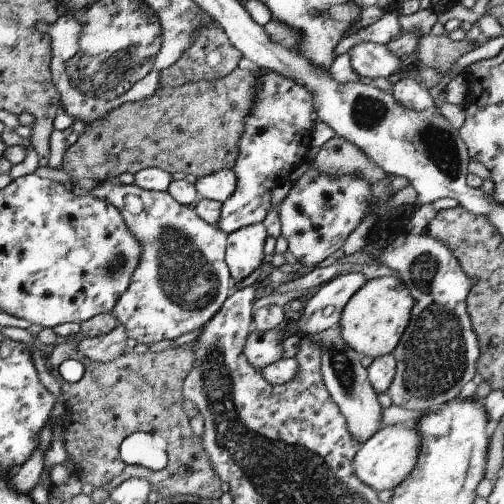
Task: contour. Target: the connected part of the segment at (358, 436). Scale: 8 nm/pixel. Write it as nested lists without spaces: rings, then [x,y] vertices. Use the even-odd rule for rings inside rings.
[[[339,321],[319,334],[312,334],[311,340],[319,346],[321,358],[318,360],[317,368],[321,372],[321,380],[331,400],[337,404],[339,414],[345,418],[347,432],[353,436],[353,440],[357,440],[359,444],[365,444],[367,439],[381,428],[382,408],[377,402],[371,385],[367,382],[366,368],[361,366],[363,355],[349,348],[341,340]]]

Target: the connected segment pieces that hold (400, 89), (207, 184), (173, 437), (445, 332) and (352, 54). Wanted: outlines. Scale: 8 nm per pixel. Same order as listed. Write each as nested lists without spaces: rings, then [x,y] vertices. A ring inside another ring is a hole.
[[[417,78],[399,79],[391,85],[391,91],[393,99],[407,110],[421,112],[433,106],[431,96]]]
[[[221,168],[213,174],[198,178],[194,187],[198,199],[209,199],[222,203],[235,188],[235,176],[233,176],[231,169]]]
[[[67,338],[57,343],[51,350],[48,361],[51,369],[49,374],[53,376],[59,385],[61,397],[65,402],[65,416],[61,418],[64,429],[63,446],[65,452],[71,458],[73,473],[81,483],[89,482],[94,488],[103,488],[112,491],[115,486],[129,478],[139,478],[149,482],[153,490],[160,498],[169,498],[173,495],[191,495],[218,499],[222,494],[219,485],[222,483],[211,470],[205,456],[205,450],[201,446],[201,439],[189,428],[188,416],[183,410],[182,384],[191,366],[193,366],[193,346],[189,343],[179,348],[169,348],[159,354],[153,354],[148,350],[143,354],[135,354],[130,351],[121,353],[117,358],[109,362],[91,362],[79,352],[75,352],[75,340]],[[67,358],[77,359],[82,363],[84,372],[82,378],[74,383],[68,383],[59,376],[57,368]],[[132,432],[151,432],[161,434],[165,442],[169,444],[167,449],[167,463],[161,470],[152,471],[145,467],[125,464],[119,458],[119,445],[122,438],[129,436]]]
[[[425,232],[398,236],[390,245],[382,249],[377,262],[397,272],[402,283],[408,287],[413,301],[413,308],[409,312],[411,314],[409,322],[397,346],[391,352],[396,367],[386,394],[391,404],[405,408],[405,410],[419,412],[419,410],[439,409],[442,404],[447,404],[457,397],[461,388],[475,376],[475,362],[480,356],[480,348],[477,346],[477,337],[471,328],[466,310],[466,296],[472,286],[472,281],[463,274],[451,250]]]
[[[361,42],[351,46],[345,54],[349,56],[350,66],[356,72],[355,74],[363,78],[387,79],[395,73],[405,72],[401,69],[399,56],[391,54],[385,45]]]

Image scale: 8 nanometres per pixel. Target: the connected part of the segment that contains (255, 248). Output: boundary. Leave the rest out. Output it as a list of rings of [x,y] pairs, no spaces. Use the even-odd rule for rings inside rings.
[[[262,223],[238,228],[226,236],[224,259],[231,284],[242,281],[263,264],[262,250],[266,236]]]

